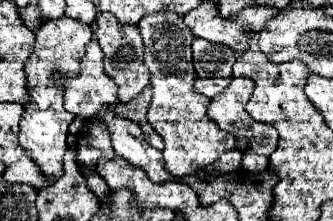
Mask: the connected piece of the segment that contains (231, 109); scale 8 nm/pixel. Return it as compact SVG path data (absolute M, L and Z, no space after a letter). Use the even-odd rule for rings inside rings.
M232 78L232 86L228 86L220 96L210 100L208 106L208 116L226 132L238 136L238 144L236 148L244 154L252 152L252 154L262 154L262 156L270 156L276 150L278 144L278 132L264 122L256 122L246 114L246 102L250 100L254 92L254 82L250 78Z

